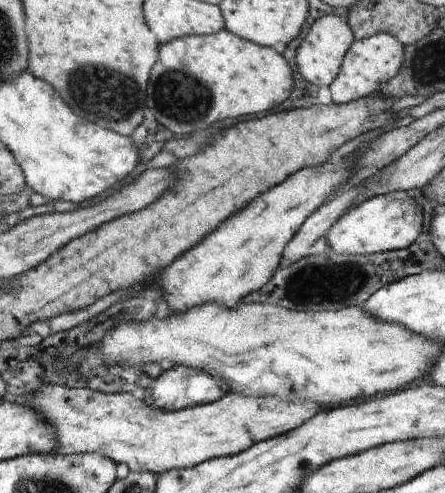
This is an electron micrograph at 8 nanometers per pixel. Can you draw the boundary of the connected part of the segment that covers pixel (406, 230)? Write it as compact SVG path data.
M404 191L372 196L342 214L327 230L325 238L328 245L338 254L362 256L408 248L422 233L424 221L422 208L414 199L414 193Z

